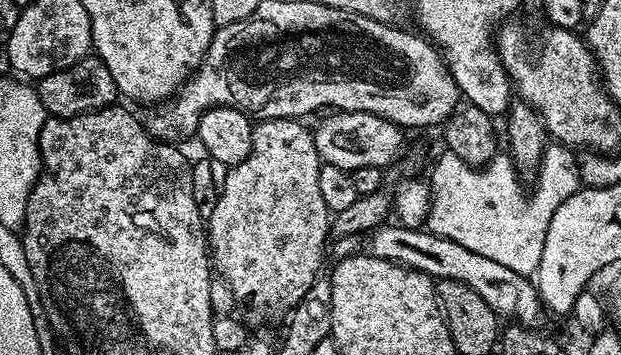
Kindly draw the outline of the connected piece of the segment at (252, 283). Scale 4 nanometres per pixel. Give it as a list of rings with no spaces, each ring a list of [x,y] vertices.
[[[265,117],[257,120],[252,127],[252,150],[242,163],[231,166],[224,177],[224,186],[220,189],[220,198],[212,209],[212,214],[206,217],[206,236],[210,246],[210,257],[218,270],[219,276],[230,283],[230,291],[234,291],[237,302],[252,301],[256,309],[284,309],[291,311],[309,291],[314,281],[321,276],[320,264],[324,261],[324,244],[329,244],[330,214],[326,203],[322,203],[322,194],[318,187],[321,159],[316,150],[316,138],[311,128],[307,129],[299,120],[291,117]]]

